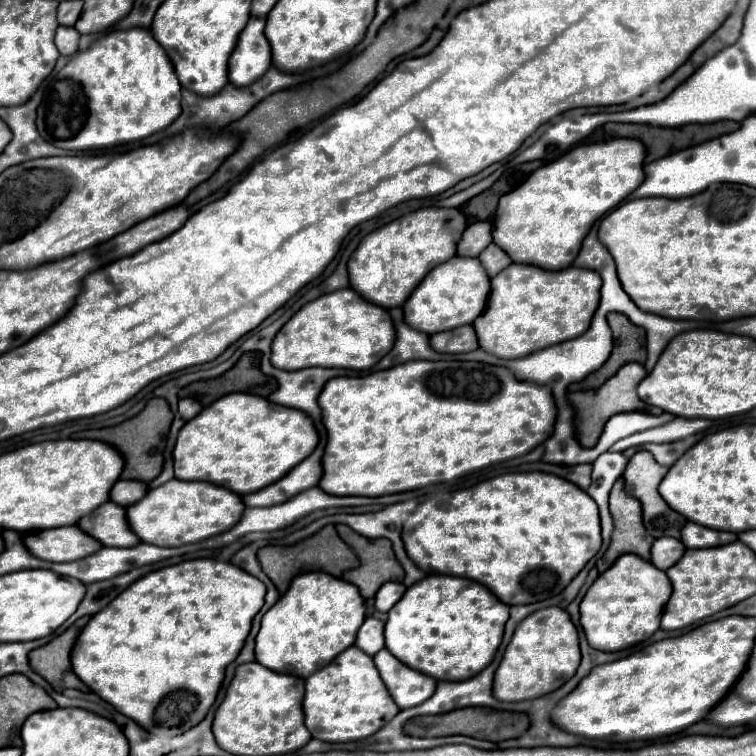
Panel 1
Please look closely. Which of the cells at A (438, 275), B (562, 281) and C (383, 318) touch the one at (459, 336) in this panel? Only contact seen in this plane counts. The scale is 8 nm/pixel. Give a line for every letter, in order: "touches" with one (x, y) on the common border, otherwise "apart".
A: touches (450, 329)
B: touches (476, 335)
C: apart

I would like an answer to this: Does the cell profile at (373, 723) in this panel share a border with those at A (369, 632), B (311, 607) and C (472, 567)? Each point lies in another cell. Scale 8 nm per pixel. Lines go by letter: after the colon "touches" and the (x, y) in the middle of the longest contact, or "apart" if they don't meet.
A: touches (362, 650)
B: touches (329, 662)
C: apart

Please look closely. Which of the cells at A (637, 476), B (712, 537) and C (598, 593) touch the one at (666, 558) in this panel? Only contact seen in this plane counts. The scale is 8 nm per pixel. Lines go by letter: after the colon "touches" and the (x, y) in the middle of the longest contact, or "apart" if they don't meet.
A: touches (667, 536)
B: touches (682, 542)
C: touches (656, 566)

